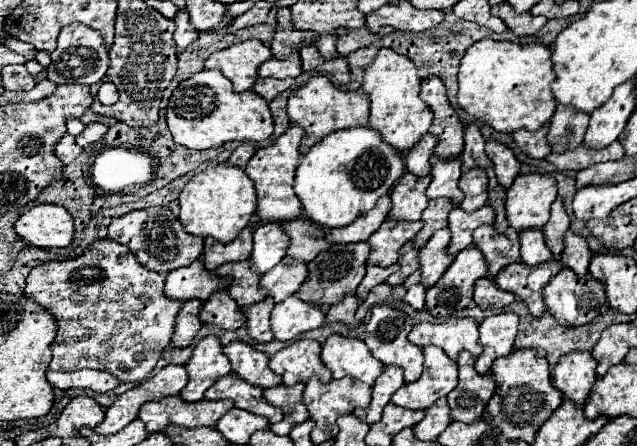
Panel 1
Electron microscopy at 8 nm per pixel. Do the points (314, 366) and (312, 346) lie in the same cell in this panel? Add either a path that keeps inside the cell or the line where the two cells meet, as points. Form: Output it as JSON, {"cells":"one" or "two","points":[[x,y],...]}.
{"cells":"one","points":[[311,356]]}

